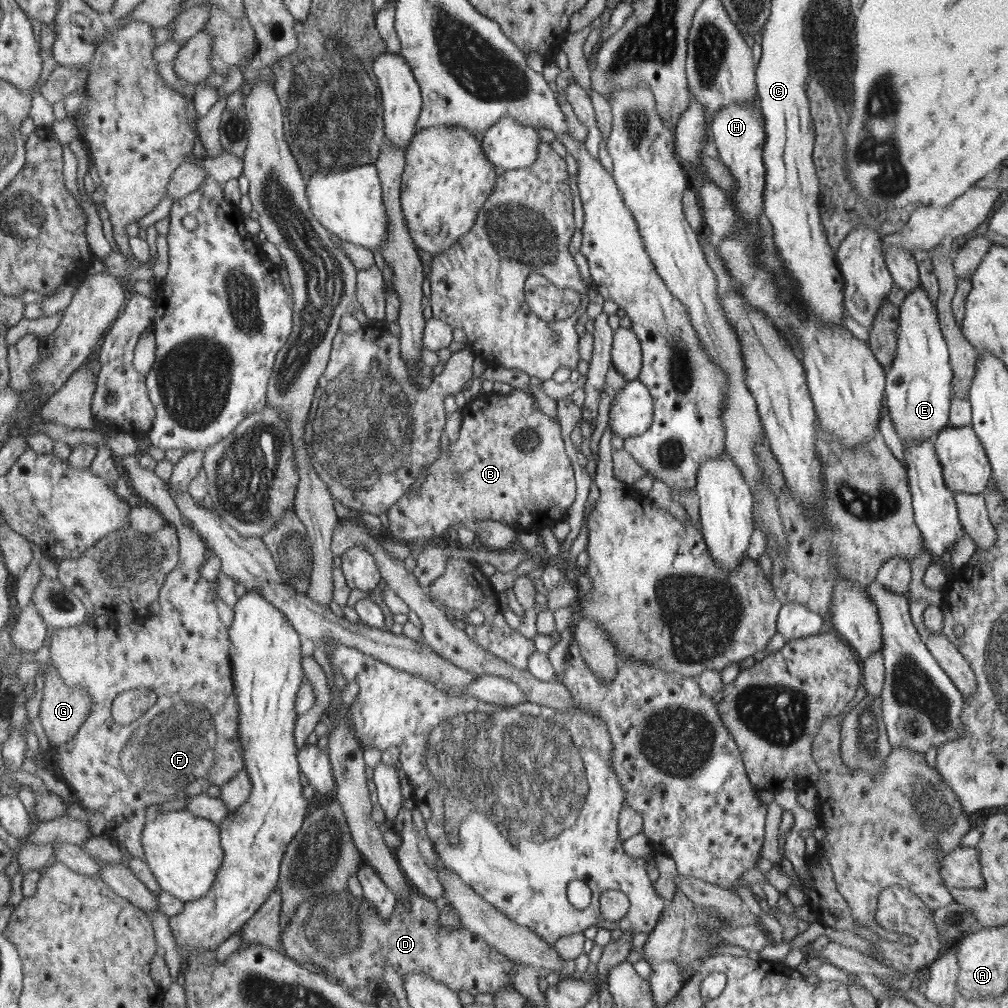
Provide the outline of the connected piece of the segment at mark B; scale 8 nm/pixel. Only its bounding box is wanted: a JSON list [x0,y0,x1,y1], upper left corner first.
[388,391,576,542]

